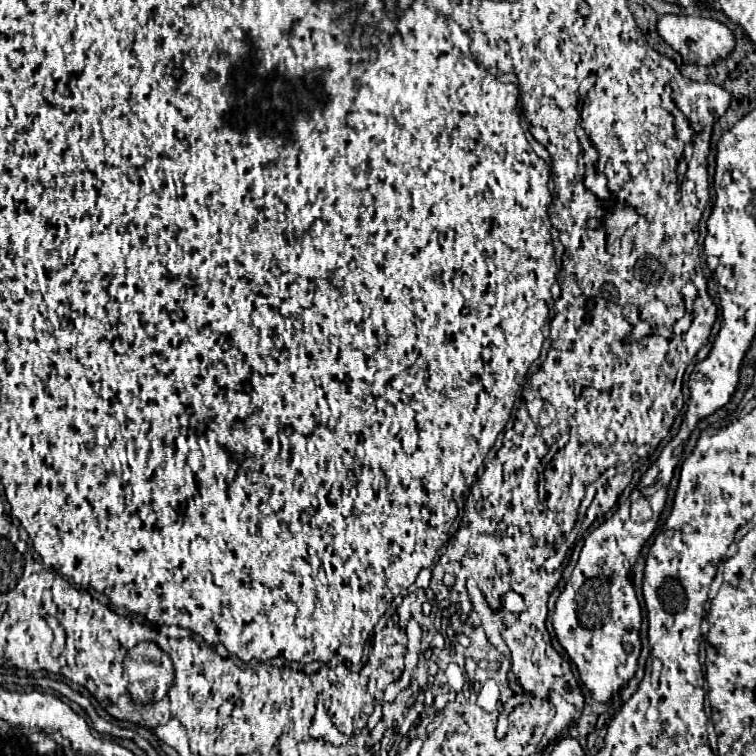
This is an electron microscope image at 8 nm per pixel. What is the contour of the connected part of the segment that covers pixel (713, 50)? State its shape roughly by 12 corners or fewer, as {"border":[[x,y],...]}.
{"border":[[663,15],[657,31],[685,61],[711,65],[735,37],[701,15]]}

